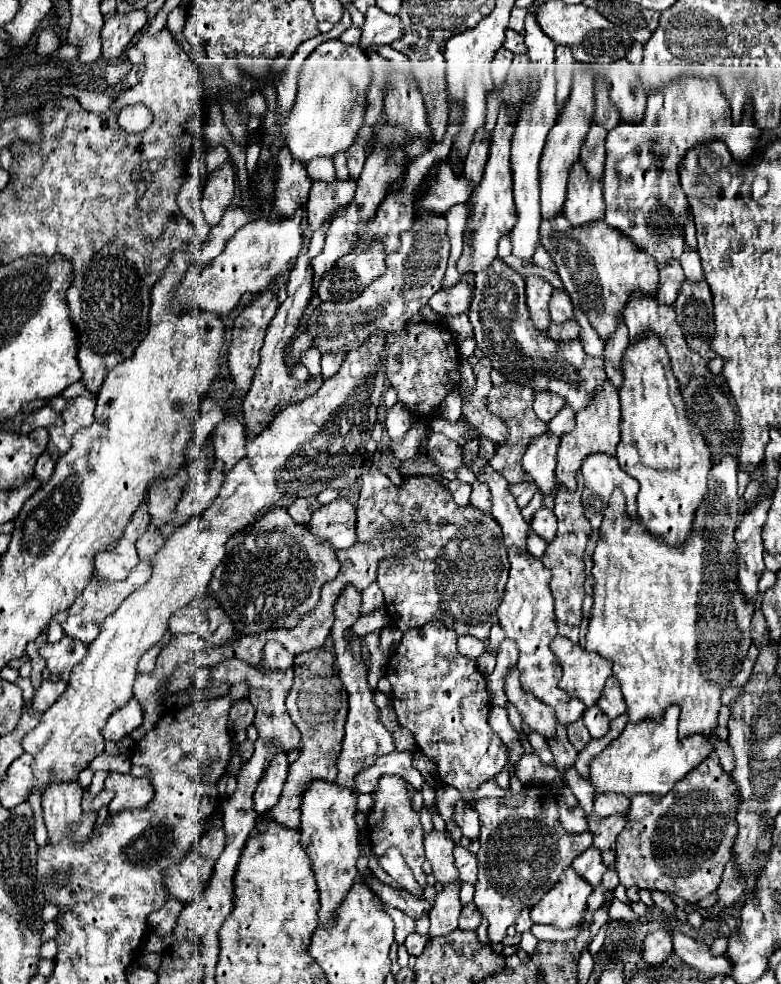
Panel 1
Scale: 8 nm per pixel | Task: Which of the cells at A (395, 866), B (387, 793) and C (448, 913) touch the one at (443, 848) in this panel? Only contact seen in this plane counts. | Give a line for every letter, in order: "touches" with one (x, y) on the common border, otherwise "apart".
A: apart
B: touches (424, 847)
C: touches (451, 881)

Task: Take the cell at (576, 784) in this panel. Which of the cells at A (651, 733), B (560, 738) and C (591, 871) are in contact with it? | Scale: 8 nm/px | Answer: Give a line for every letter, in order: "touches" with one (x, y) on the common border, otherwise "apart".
A: touches (592, 785)
B: touches (566, 768)
C: apart

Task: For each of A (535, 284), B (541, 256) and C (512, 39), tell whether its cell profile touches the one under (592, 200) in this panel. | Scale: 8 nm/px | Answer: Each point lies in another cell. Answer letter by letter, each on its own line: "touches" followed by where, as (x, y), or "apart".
A: apart
B: apart
C: apart

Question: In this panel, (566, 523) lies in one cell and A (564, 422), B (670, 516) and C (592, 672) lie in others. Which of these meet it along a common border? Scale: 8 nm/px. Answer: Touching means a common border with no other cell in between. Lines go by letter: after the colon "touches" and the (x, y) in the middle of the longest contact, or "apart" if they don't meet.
A: apart
B: apart
C: touches (567, 637)

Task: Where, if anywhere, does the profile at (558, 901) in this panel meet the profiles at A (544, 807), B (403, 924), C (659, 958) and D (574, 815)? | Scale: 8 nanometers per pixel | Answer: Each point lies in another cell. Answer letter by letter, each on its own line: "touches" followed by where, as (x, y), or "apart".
A: touches (550, 887)
B: apart
C: apart
D: apart

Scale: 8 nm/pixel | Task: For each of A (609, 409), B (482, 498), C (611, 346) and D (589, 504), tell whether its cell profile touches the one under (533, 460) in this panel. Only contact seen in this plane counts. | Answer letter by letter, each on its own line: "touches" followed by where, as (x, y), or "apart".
A: touches (555, 461)
B: apart
C: apart
D: apart

